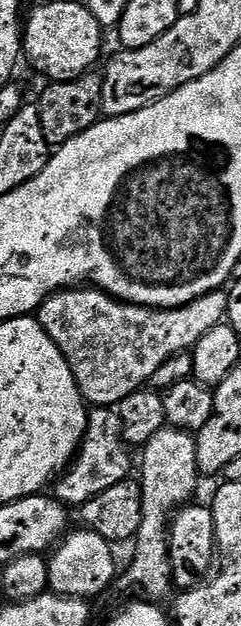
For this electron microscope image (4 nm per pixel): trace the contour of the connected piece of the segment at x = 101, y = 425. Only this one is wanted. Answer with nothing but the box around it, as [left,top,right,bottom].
[51,406,135,508]

